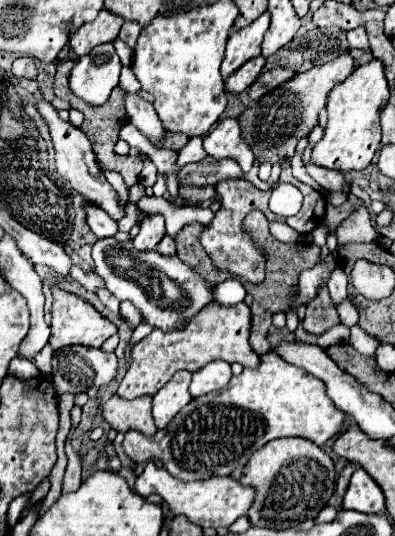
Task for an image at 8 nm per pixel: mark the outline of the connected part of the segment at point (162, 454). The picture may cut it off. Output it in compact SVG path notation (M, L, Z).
M270 351L260 355L256 369L248 367L238 377L232 377L228 387L192 399L166 429L156 431L152 437L128 431L124 451L134 463L160 459L164 469L182 481L224 477L236 467L244 467L254 451L280 437L304 437L324 445L340 431L344 417L328 399L320 379L312 379L312 375Z

